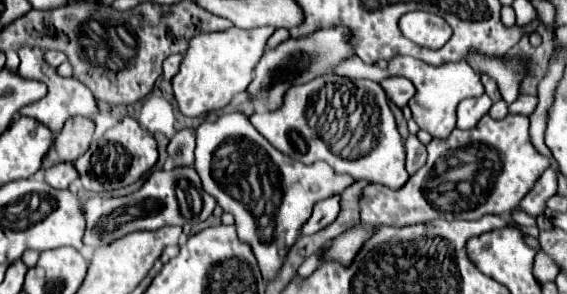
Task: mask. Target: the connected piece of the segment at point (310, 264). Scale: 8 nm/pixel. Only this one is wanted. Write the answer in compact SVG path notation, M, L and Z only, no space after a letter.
M313 254L313 256L309 256L309 258L301 264L299 274L301 274L301 276L309 276L319 264L321 264L321 256L319 256L319 254Z

